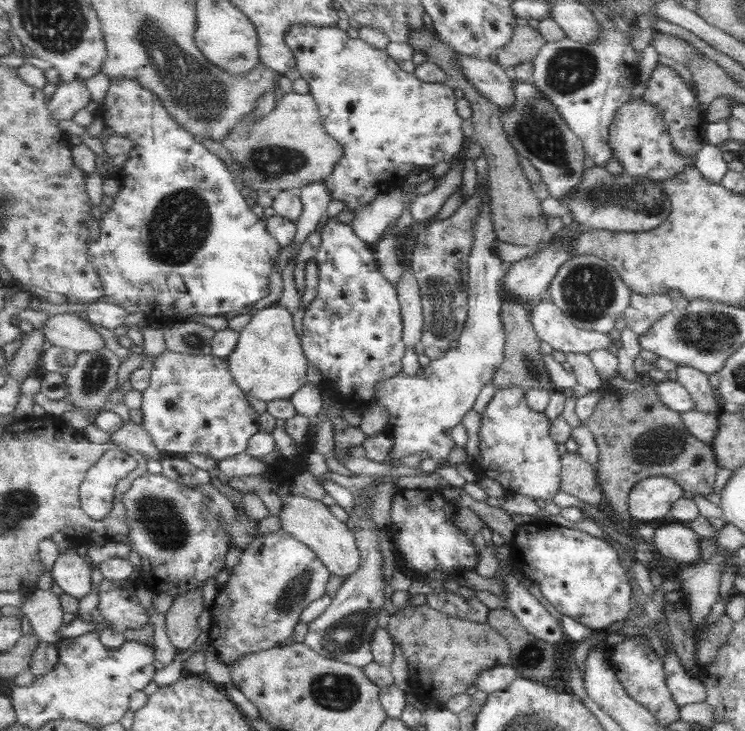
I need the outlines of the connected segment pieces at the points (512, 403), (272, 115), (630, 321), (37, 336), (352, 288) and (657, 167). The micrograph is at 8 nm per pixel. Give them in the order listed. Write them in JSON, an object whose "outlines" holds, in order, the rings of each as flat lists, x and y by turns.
{"outlines":[[[511,384,499,388,489,401,485,410,481,413,482,427,480,430,481,444,479,457,481,462,471,465,478,476,497,481,505,489,508,495,523,494,531,499,543,499,553,501,560,492,562,455,557,451,557,441,551,436,552,420,543,412,533,410,527,402,527,391,522,386]],[[310,92,285,93,276,101,275,110,266,114,267,118,255,120,253,112,246,115,239,128,222,143,242,166,237,182,246,184,250,190,300,191,314,182,324,182,345,154,342,143,327,133,318,102]],[[633,291,629,308,623,319,626,326,637,335,648,333,651,325,657,322,659,317,671,312,676,306,666,292,663,294,639,294]],[[32,329,31,332,27,332,22,345,11,359,5,373,8,373,15,380,23,382,33,370,37,370,37,366,40,365,37,362,41,362,44,354,43,343,41,342,43,340,47,340,47,338,42,329]],[[333,217,327,221,321,231,322,243,317,256,314,258,319,274,318,290,315,298,310,302,307,313,304,315,302,335,300,338,302,339,303,350,309,359,309,363,316,367,323,378,323,386,340,390,341,393,339,393,339,396,343,396,341,397,343,403,347,407,353,407,354,410,357,410,361,408,361,406,365,406,368,402,373,402,375,396,377,396,379,381,386,381,388,378,394,377,396,374,403,371,403,359,408,348,404,341,402,303,399,300,397,288,378,268,378,262,376,261,373,247,362,238,359,238,359,235,355,232,353,226,349,225,349,223,345,224,339,222,336,217]],[[643,95,633,101,628,100,626,105,618,110,610,129,610,143,614,150,614,158,631,176,661,182,694,166,693,154,679,154,678,150,674,150,666,120,658,113,658,107,651,106]]]}

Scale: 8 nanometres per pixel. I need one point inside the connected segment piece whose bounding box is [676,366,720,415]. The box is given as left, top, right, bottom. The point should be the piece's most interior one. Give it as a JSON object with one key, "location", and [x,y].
{"location":[692,380]}

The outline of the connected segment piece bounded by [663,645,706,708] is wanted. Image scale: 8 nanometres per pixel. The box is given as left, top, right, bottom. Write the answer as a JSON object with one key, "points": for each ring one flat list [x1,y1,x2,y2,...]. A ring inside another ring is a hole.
{"points":[[671,648,665,653,663,670,666,670,666,686,669,688,675,706,681,708,684,704,701,702,706,697,705,687,697,676,690,677,680,665,679,659]]}

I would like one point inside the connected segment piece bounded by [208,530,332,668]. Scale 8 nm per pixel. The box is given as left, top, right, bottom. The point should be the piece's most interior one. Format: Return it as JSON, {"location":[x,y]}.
{"location":[277,578]}

